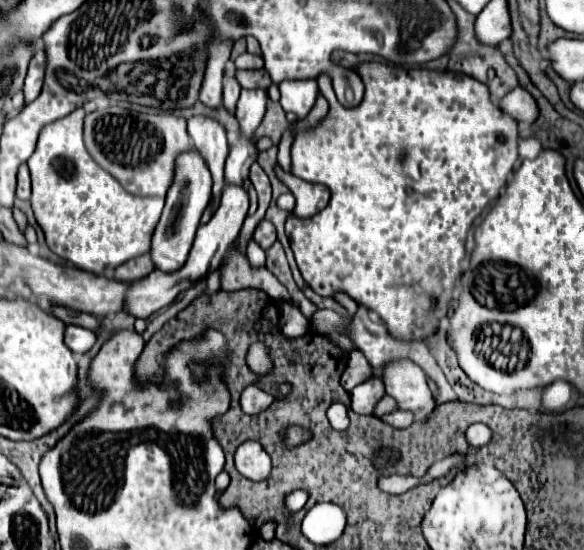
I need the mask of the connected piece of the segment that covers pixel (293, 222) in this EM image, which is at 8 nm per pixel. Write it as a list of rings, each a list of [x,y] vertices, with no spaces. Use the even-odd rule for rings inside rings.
[[[360,62],[354,70],[358,70],[358,76],[364,82],[364,98],[354,108],[344,108],[332,90],[332,80],[328,74],[320,74],[316,78],[320,92],[326,96],[330,110],[328,114],[312,128],[306,128],[296,134],[296,140],[292,144],[292,174],[308,180],[308,182],[320,182],[330,188],[332,198],[330,204],[318,212],[312,218],[298,218],[294,214],[286,220],[286,234],[296,258],[296,264],[302,272],[302,278],[306,284],[323,297],[331,297],[336,292],[344,292],[350,298],[354,298],[360,306],[368,310],[376,310],[380,318],[386,322],[388,330],[400,338],[400,340],[424,340],[430,334],[434,334],[440,318],[448,312],[448,302],[452,298],[452,286],[460,278],[460,262],[466,256],[464,242],[468,236],[468,230],[476,216],[482,214],[484,206],[490,204],[490,200],[496,198],[502,186],[506,186],[506,178],[510,170],[514,168],[514,162],[518,158],[518,122],[502,112],[490,98],[488,86],[480,84],[478,80],[466,76],[466,74],[454,74],[454,72],[440,72],[440,70],[414,70],[414,68],[400,68],[400,66],[388,66],[382,62]]]

